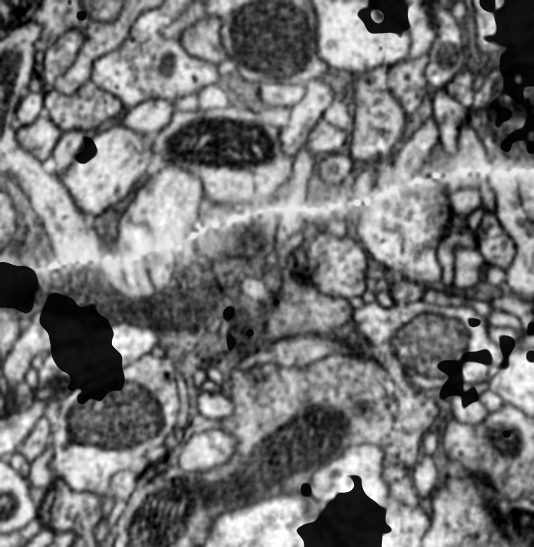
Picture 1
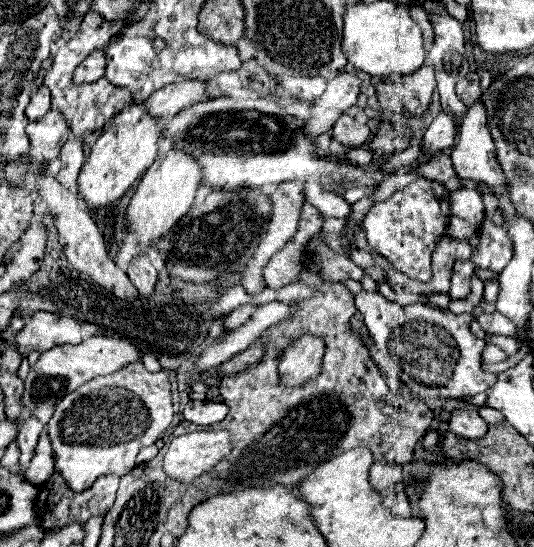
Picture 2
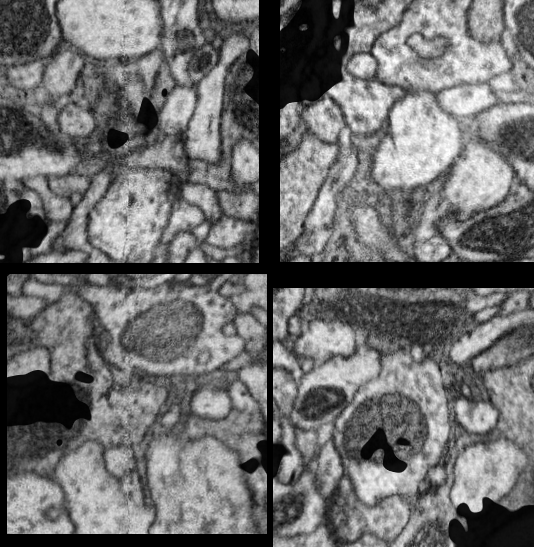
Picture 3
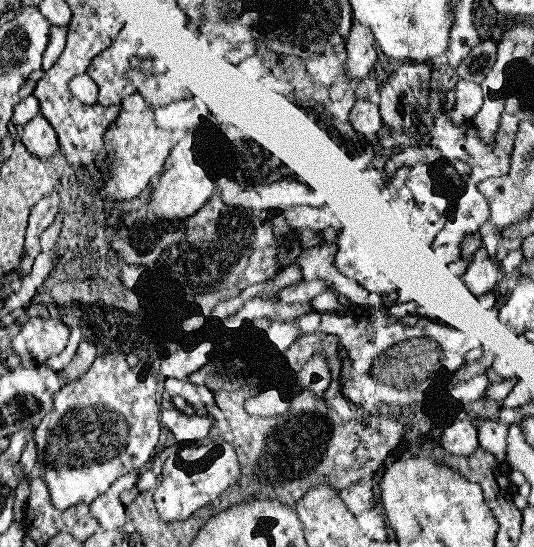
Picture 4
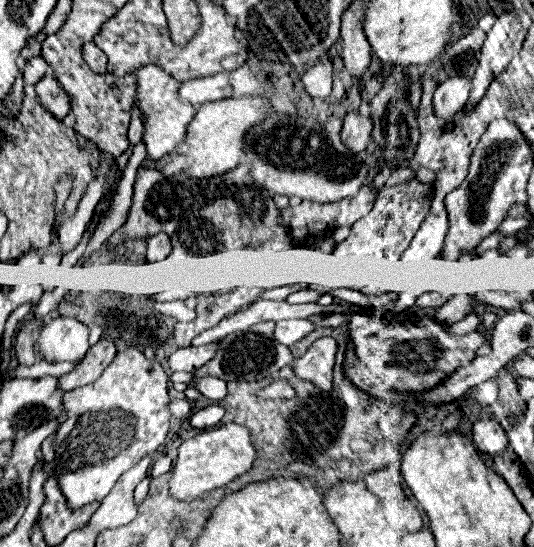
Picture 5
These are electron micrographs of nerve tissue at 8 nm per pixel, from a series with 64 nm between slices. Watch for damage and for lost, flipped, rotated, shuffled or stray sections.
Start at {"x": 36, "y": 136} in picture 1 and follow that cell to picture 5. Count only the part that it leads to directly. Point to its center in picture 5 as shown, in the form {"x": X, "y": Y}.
{"x": 50, "y": 96}

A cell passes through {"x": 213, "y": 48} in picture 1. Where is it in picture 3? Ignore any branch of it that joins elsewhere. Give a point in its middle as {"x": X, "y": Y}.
{"x": 486, "y": 19}

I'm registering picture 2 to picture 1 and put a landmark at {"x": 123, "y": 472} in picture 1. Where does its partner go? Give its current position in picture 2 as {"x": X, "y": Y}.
{"x": 110, "y": 470}

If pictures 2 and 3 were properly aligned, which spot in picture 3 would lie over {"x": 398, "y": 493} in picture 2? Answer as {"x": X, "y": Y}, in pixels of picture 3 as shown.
{"x": 133, "y": 478}

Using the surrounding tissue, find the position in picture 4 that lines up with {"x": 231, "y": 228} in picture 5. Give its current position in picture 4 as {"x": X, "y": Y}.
{"x": 215, "y": 253}

